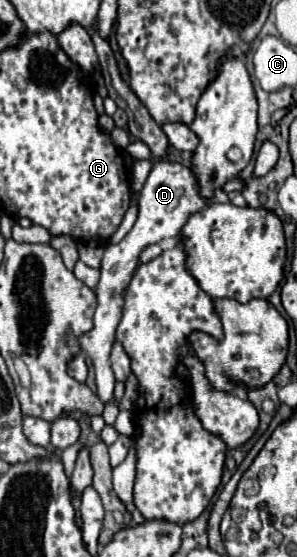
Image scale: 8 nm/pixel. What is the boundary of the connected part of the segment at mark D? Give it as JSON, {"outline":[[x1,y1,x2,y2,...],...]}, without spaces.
{"outline":[[160,160,158,164,152,166,152,172,142,188,140,200,138,200,138,220,134,224,134,228,126,234,126,238,120,244,110,244,104,250,104,258,102,258,102,276,96,288,96,296,98,296,98,308,94,314,94,328,84,332,78,338,78,344,86,356,92,358,94,362,94,372,96,372,96,394,104,404,114,404,114,372,110,368,110,348,114,342,114,334,116,334,116,326,118,320,122,318,122,308,124,308,124,292,138,268,138,260,140,254,144,252,146,246,160,242,162,238,168,236,178,236,182,224,188,220,190,214,202,210,204,206,208,206,210,200,204,198,200,194,198,188,198,180,194,176,194,172,182,164,176,162,168,162,168,160]]}

